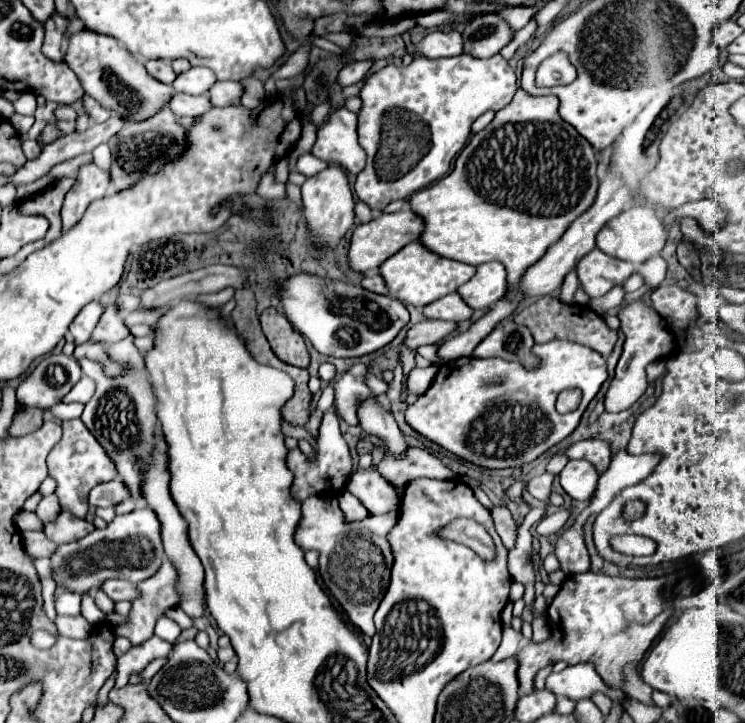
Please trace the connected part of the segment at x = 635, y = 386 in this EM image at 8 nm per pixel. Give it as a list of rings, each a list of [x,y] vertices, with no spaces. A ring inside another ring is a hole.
[[[634,300],[626,304],[620,310],[618,318],[622,322],[622,332],[626,336],[626,342],[624,342],[624,352],[620,356],[620,362],[616,366],[616,376],[604,397],[605,410],[628,410],[648,388],[646,366],[658,358],[666,358],[676,350],[674,334],[668,332],[666,326],[662,326],[662,316],[642,300]]]

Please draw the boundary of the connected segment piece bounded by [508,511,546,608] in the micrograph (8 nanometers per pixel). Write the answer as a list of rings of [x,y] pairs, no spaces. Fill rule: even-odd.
[[[534,511],[532,515],[526,515],[524,521],[518,526],[518,538],[514,550],[508,552],[508,572],[516,582],[522,582],[526,586],[524,600],[530,608],[534,604],[534,568],[532,568],[532,532],[530,529],[537,521],[540,521],[546,511]]]

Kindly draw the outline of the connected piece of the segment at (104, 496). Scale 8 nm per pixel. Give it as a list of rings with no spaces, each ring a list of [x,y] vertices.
[[[112,480],[106,484],[98,484],[88,498],[90,506],[116,506],[118,502],[126,500],[130,496],[128,488],[122,484],[122,480]]]

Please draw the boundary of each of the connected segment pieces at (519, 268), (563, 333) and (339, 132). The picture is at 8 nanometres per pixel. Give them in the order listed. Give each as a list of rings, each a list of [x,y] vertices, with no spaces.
[[[522,88],[516,90],[512,102],[498,110],[494,120],[486,126],[486,130],[474,134],[466,148],[458,154],[454,162],[454,170],[438,180],[432,186],[422,188],[410,198],[412,210],[424,220],[426,230],[422,234],[422,244],[444,256],[452,258],[464,264],[480,266],[482,262],[498,260],[506,266],[508,272],[508,284],[512,286],[512,292],[506,300],[498,300],[494,308],[482,316],[478,322],[474,322],[466,332],[456,334],[452,338],[446,338],[438,348],[438,360],[440,364],[456,360],[460,356],[472,356],[472,350],[480,340],[504,318],[508,318],[520,304],[522,292],[520,292],[520,280],[532,264],[536,264],[550,244],[562,238],[566,228],[582,214],[586,212],[598,190],[598,178],[596,178],[596,152],[588,144],[586,138],[582,138],[568,122],[564,122],[558,116],[558,98],[556,96],[530,96]]]
[[[544,296],[538,302],[524,308],[522,312],[516,312],[514,322],[524,324],[532,332],[536,342],[550,342],[554,338],[562,338],[562,340],[570,340],[570,342],[578,342],[582,346],[588,346],[588,348],[596,350],[598,354],[602,354],[604,358],[610,356],[610,352],[616,344],[616,332],[610,330],[596,312],[592,312],[588,306],[564,304],[554,296]]]
[[[340,108],[336,110],[320,128],[318,140],[312,154],[326,160],[328,164],[338,164],[350,174],[358,174],[366,164],[366,152],[356,140],[358,118],[354,112]]]

